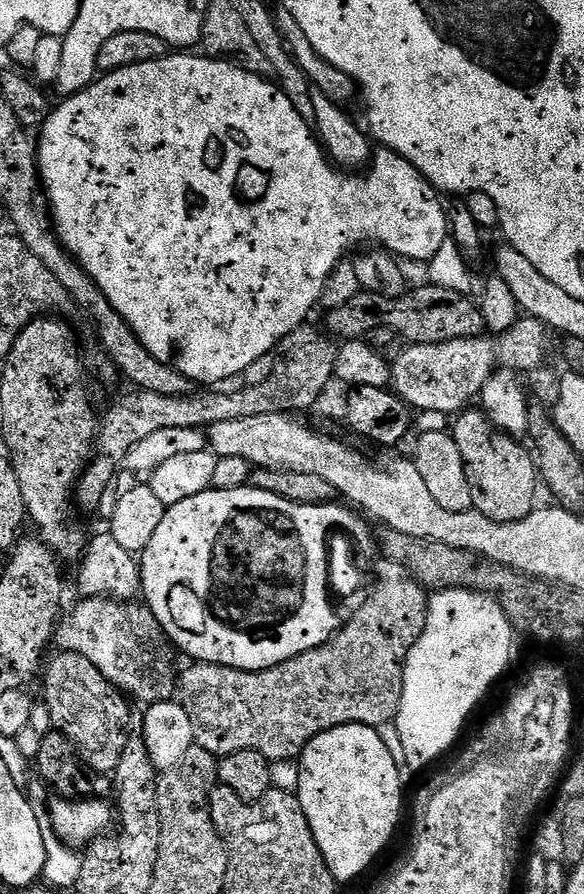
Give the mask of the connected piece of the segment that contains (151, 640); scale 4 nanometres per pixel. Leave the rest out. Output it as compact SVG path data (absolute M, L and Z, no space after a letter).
M89 596L79 602L81 604L74 605L72 613L69 616L67 613L56 625L54 644L59 651L90 658L100 673L133 701L161 704L177 695L177 653L147 604L114 600L111 596Z

